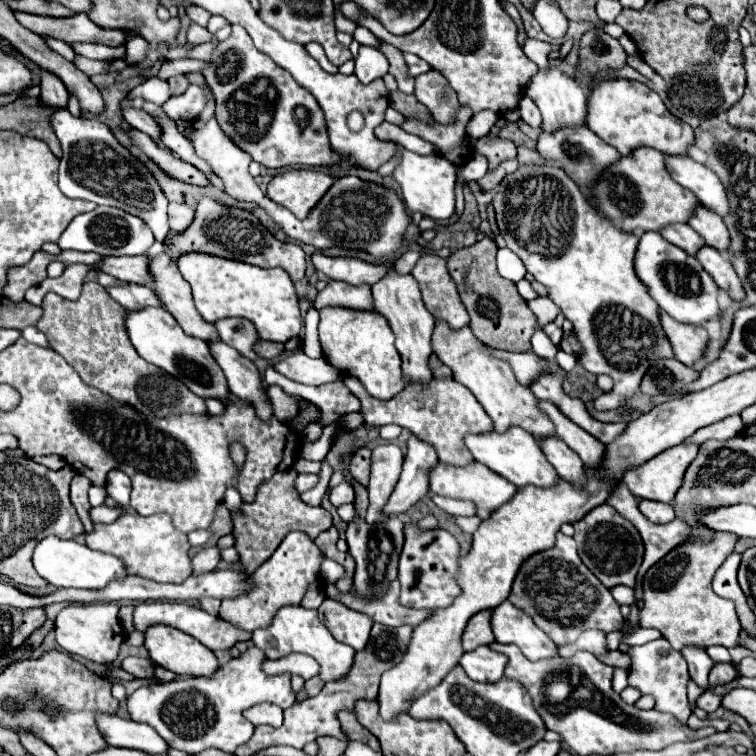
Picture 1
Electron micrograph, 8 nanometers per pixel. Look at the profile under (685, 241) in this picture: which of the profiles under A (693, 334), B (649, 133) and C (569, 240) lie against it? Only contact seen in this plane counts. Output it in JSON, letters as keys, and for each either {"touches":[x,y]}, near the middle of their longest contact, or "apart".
{"A":"apart","B":"apart","C":"apart"}

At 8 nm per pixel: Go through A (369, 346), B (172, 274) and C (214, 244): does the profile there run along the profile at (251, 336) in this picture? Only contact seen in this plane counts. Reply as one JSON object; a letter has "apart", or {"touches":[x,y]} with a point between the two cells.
{"A":"apart","B":{"touches":[217,330]},"C":"apart"}

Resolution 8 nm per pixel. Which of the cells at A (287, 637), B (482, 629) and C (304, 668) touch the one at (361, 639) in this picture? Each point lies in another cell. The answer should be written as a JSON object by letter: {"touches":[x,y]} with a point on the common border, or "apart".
{"A":{"touches":[332,634]},"B":"apart","C":"apart"}

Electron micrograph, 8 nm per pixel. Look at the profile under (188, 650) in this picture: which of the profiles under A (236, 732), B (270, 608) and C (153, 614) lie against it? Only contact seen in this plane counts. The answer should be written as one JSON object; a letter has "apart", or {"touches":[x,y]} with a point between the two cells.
{"A":{"touches":[199,676]},"B":"apart","C":{"touches":[184,633]}}

